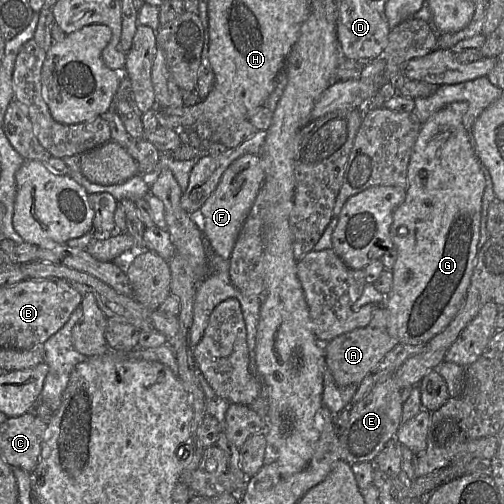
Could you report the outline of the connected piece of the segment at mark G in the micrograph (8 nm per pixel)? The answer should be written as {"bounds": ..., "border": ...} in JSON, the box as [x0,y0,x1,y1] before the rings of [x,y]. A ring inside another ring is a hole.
{"bounds":[378,102,486,344],"border":[[[453,102],[421,124],[408,164],[406,198],[393,214],[390,235],[398,255],[392,268],[392,289],[384,304],[378,306],[384,306],[389,312],[387,330],[399,343],[426,344],[444,330],[462,307],[471,283],[478,254],[486,180],[473,136],[469,137],[463,125],[467,109],[467,102]],[[401,226],[408,229],[404,236],[399,235]]]}

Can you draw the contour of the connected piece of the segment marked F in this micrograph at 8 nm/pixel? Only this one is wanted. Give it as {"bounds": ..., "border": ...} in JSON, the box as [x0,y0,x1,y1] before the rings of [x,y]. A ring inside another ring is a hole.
{"bounds":[198,154,264,259],"border":[[[245,154],[234,160],[222,175],[216,189],[198,211],[202,233],[214,253],[229,259],[242,225],[264,182],[259,155]]]}

